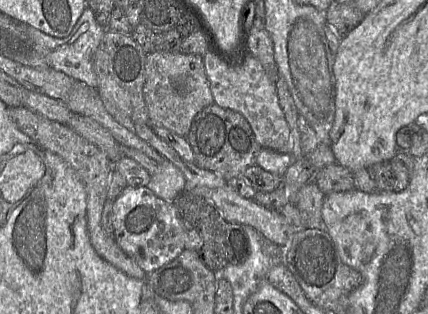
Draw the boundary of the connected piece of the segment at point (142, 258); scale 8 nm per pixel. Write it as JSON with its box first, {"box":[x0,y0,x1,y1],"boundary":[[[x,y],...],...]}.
{"box":[111,186,186,274],"boundary":[[[126,186],[114,201],[111,220],[117,245],[147,274],[168,264],[185,249],[186,232],[179,211],[146,186]]]}

